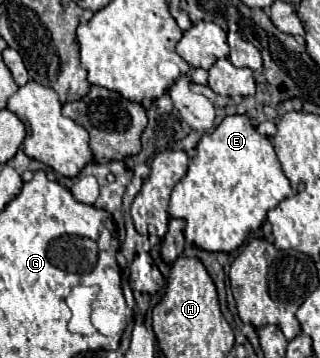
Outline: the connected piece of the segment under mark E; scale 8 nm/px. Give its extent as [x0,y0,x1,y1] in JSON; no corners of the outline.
[169,114,293,252]

